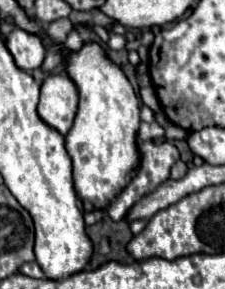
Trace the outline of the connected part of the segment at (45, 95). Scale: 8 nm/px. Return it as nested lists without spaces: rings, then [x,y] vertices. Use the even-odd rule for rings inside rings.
[[[51,73],[41,83],[39,115],[41,119],[65,135],[77,113],[79,93],[73,79],[67,73]]]

